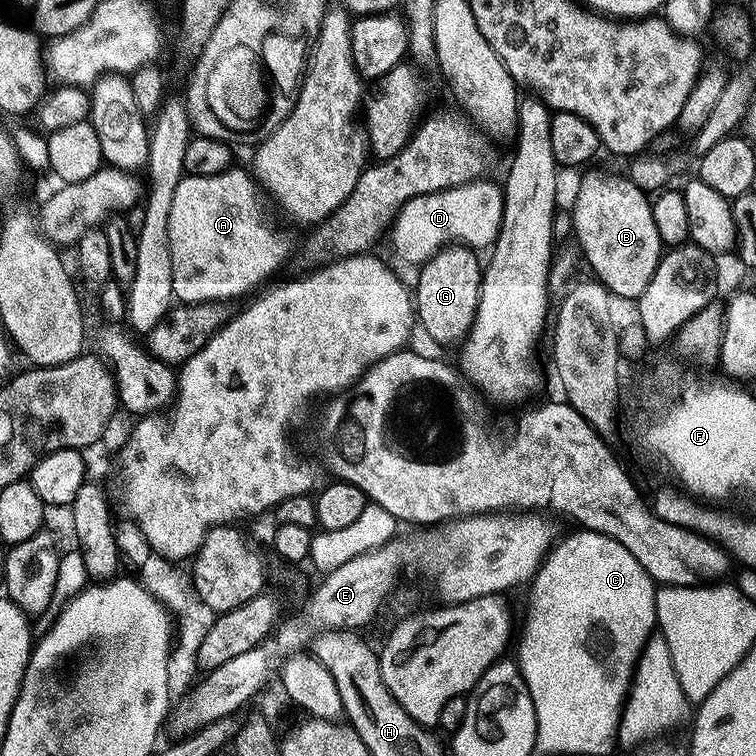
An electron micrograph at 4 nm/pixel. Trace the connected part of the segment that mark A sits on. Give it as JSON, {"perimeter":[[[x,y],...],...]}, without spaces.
{"perimeter":[[[239,166],[227,168],[224,172],[219,172],[217,176],[189,176],[184,174],[174,190],[174,198],[171,199],[171,207],[169,214],[169,256],[172,259],[172,284],[173,297],[177,301],[183,302],[185,305],[214,303],[216,301],[232,302],[235,296],[244,296],[251,288],[262,283],[267,276],[272,276],[284,264],[284,259],[288,256],[288,240],[280,232],[268,228],[268,224],[264,221],[264,216],[260,211],[263,210],[264,204],[260,201],[262,197],[261,189],[258,187],[256,180],[253,179],[251,171],[243,172]]]}

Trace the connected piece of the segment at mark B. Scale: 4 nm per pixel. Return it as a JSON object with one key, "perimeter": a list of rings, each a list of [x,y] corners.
{"perimeter":[[[588,172],[580,180],[576,188],[576,205],[572,208],[572,224],[576,227],[576,236],[580,239],[580,248],[593,268],[595,279],[600,281],[616,295],[639,301],[646,290],[650,278],[654,278],[654,270],[662,255],[662,241],[658,234],[658,226],[652,213],[653,201],[646,192],[635,185],[627,175],[615,176],[612,172]]]}

